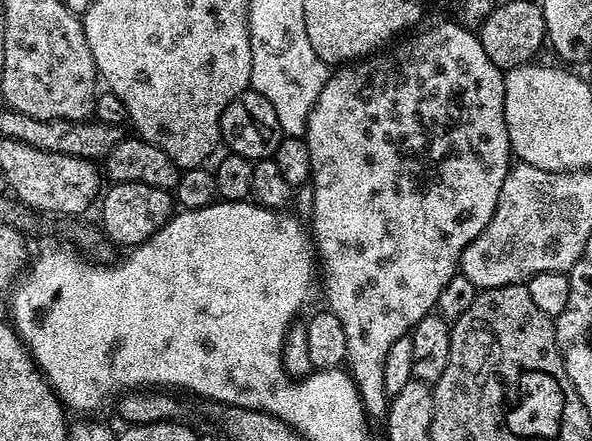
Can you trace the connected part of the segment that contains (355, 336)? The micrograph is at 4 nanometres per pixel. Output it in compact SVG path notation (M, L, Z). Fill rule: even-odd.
M442 22L439 26L430 26L422 31L419 29L403 37L393 47L395 50L391 54L375 52L361 60L339 65L335 69L338 71L335 74L333 71L327 77L312 112L306 118L304 137L308 144L312 187L314 186L309 225L312 227L316 262L320 267L320 282L321 285L322 282L326 285L325 305L337 316L340 324L344 324L344 336L348 336L345 365L362 398L366 416L371 420L386 417L388 395L384 388L384 360L388 356L388 348L392 348L396 340L407 337L414 326L420 324L420 320L424 320L424 316L428 316L437 307L440 292L444 292L444 284L448 284L448 280L459 273L464 248L468 248L468 244L484 232L488 220L492 220L496 204L500 200L500 188L504 188L504 180L512 165L510 137L504 116L506 79L503 71L498 70L492 60L488 60L488 52L484 52L477 33L455 22Z

